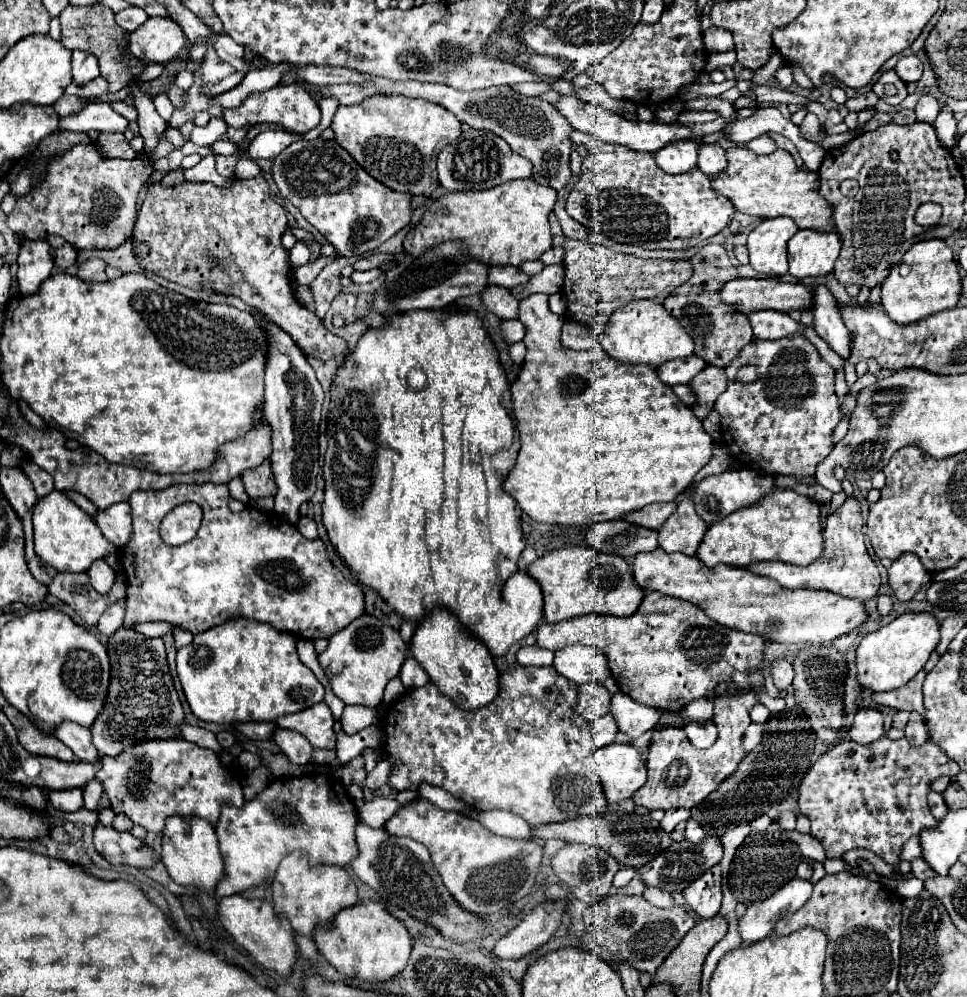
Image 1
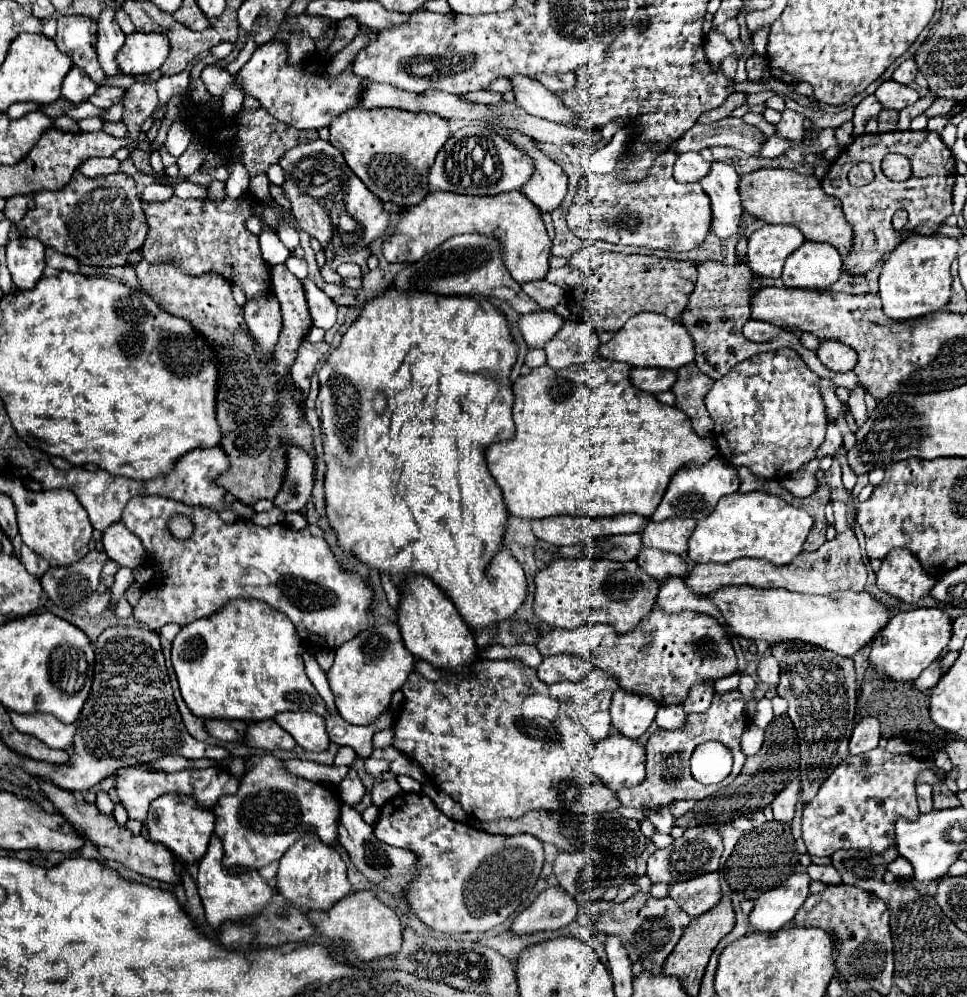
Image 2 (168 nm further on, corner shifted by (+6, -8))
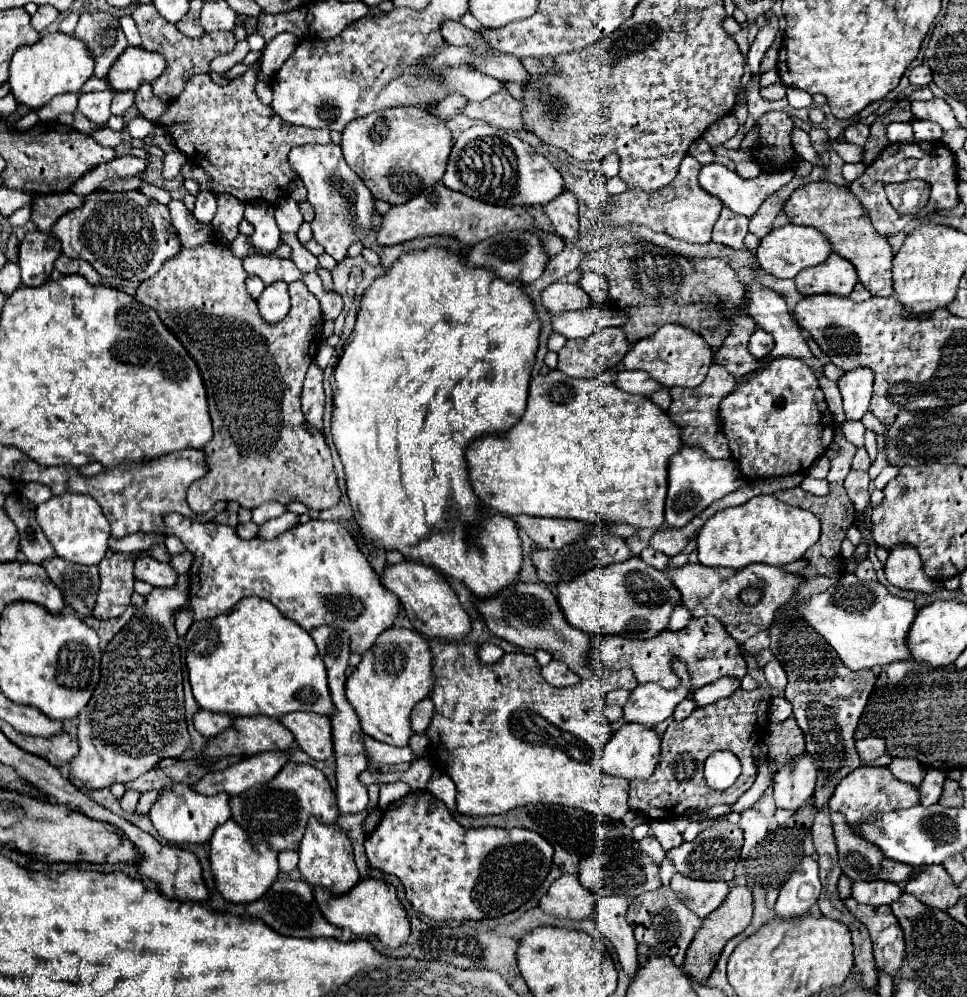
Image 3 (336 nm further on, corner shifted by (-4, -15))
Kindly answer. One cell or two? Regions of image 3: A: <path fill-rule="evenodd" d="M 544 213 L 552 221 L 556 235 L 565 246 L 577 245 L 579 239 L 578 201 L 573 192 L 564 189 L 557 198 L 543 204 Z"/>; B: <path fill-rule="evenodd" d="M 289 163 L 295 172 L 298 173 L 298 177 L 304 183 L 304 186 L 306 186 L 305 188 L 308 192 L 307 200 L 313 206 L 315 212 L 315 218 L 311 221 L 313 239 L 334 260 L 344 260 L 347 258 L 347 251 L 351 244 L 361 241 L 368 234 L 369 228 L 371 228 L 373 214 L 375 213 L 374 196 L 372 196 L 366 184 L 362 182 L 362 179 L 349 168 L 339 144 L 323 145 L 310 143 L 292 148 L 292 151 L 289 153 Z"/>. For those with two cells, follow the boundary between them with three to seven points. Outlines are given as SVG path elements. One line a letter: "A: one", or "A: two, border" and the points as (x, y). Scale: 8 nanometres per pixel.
A: one
B: one

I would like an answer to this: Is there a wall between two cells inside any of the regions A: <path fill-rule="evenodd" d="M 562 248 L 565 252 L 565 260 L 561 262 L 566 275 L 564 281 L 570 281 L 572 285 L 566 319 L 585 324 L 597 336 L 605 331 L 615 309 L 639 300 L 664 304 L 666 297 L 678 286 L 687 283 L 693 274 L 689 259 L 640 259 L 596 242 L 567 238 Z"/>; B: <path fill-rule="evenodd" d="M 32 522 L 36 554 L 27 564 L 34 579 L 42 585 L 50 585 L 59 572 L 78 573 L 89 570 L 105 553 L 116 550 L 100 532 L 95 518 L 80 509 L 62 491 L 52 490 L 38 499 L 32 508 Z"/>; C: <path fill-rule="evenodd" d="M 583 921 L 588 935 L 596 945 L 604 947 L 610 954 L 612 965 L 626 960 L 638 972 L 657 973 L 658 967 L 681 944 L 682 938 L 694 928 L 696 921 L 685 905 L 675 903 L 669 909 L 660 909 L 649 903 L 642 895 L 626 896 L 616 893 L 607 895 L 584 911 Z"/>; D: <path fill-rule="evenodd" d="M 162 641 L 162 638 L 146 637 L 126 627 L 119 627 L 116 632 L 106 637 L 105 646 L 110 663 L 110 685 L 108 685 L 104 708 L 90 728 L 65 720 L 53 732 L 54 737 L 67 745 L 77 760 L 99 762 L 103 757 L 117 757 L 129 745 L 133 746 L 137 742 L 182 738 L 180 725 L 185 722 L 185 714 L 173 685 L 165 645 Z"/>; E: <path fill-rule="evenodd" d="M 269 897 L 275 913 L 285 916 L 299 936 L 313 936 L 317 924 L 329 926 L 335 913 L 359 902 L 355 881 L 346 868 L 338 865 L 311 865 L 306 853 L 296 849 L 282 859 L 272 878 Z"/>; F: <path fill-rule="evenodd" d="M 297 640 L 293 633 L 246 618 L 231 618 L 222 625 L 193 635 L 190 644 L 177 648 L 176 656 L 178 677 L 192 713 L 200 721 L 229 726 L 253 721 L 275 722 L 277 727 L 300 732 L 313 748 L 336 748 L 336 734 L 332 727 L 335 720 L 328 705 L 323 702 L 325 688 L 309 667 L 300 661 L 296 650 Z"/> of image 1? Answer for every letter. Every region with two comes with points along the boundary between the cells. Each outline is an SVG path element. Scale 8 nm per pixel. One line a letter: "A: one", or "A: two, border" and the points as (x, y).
A: one
B: two, border (35, 555), (50, 564), (58, 572)
C: one
D: two, border (90, 728), (91, 743), (95, 747), (100, 760)
E: one
F: two, border (322, 702), (319, 701), (298, 712), (286, 713), (275, 722)

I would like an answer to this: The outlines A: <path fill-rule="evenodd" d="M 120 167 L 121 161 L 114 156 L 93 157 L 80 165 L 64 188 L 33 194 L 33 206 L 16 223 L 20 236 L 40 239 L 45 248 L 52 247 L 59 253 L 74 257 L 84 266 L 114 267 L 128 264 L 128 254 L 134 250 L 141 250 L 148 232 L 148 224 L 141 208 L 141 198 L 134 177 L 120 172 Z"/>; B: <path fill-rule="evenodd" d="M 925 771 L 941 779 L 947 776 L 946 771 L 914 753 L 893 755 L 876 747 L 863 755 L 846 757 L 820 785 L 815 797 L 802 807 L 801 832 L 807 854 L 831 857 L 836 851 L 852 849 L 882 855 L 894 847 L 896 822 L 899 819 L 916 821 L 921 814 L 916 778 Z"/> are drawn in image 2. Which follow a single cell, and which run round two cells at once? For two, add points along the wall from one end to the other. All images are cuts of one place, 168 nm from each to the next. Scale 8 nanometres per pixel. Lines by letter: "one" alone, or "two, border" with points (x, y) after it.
A: two, border (79, 169), (87, 176), (119, 172)
B: one

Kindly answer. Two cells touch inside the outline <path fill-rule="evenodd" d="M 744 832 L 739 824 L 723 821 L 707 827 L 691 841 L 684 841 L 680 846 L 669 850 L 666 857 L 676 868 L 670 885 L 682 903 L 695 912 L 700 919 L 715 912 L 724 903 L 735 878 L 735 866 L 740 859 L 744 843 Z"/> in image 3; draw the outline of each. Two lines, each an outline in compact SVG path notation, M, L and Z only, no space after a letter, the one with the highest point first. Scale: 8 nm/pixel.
M723 821L707 827L691 841L684 841L680 846L669 850L666 857L676 868L676 873L690 878L707 881L723 881L733 884L735 866L740 859L744 843L744 832L739 824Z
M676 873L670 885L682 903L700 919L715 912L724 903L731 884L723 881L707 881Z

